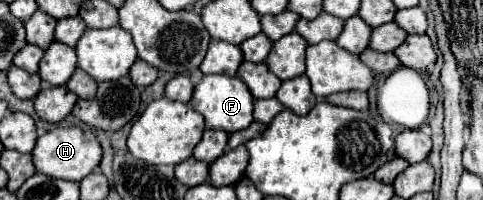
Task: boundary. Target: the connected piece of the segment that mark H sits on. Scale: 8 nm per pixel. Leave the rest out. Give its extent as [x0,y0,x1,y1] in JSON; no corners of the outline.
[32,127,102,181]

